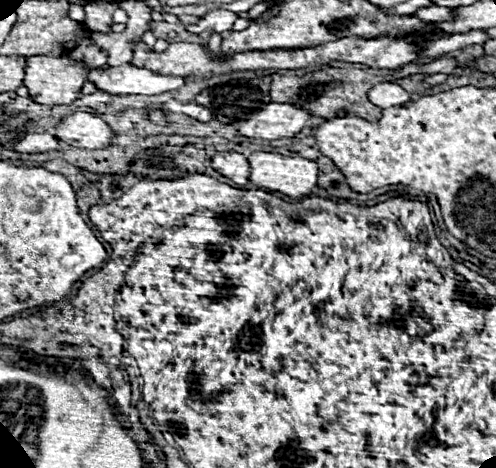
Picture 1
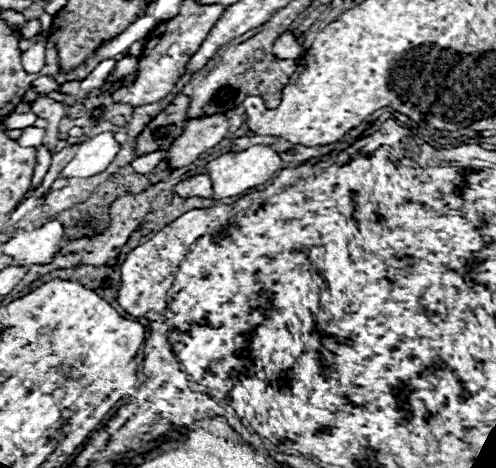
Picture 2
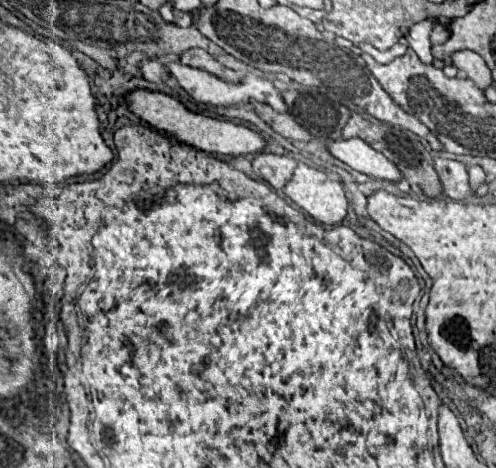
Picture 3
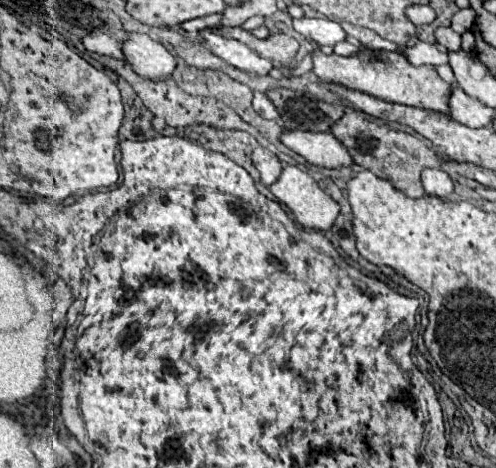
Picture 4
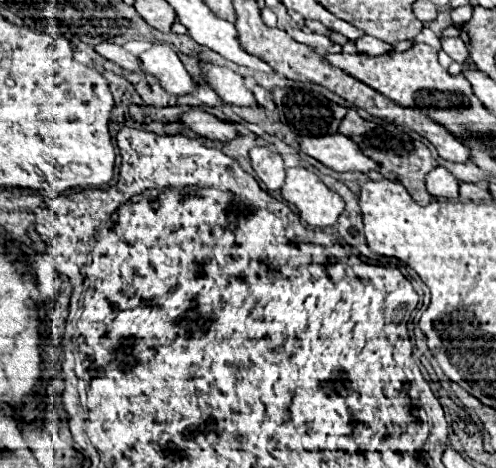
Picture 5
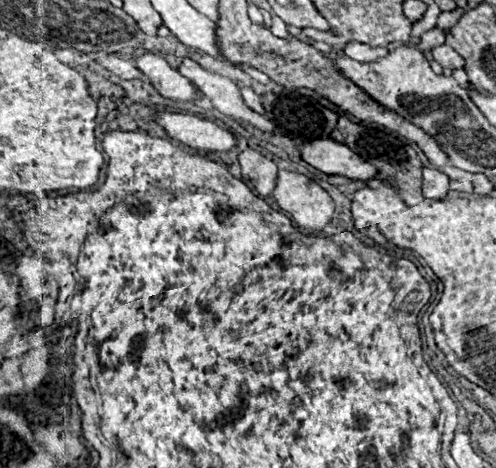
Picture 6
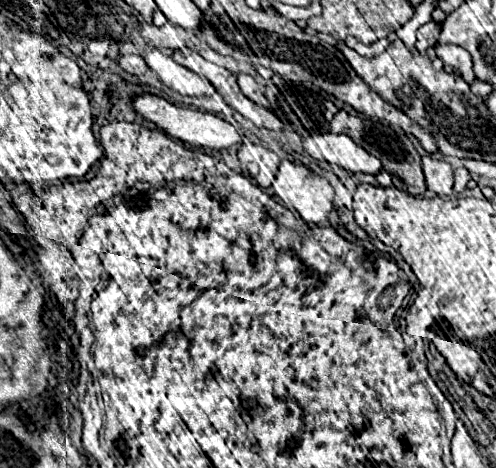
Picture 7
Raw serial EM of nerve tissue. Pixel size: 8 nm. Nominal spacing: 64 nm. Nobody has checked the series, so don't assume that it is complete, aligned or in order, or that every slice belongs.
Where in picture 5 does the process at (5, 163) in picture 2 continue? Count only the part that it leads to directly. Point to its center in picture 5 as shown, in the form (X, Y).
(150, 3)

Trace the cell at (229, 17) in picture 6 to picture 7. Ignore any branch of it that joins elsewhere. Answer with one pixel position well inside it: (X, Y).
(262, 37)

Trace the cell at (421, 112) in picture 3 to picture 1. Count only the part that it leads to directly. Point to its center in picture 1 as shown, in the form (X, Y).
(312, 19)

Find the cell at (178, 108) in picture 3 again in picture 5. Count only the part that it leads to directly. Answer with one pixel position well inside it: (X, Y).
(207, 125)

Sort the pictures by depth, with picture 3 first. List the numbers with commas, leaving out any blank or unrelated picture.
3, 7, 6, 5, 1, 4, 2

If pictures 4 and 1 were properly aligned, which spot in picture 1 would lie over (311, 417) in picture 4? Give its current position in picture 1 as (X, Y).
(394, 361)

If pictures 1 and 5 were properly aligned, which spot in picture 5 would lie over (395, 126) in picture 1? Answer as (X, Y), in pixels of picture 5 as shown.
(429, 214)

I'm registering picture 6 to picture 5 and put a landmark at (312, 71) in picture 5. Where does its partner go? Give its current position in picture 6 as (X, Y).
(301, 75)

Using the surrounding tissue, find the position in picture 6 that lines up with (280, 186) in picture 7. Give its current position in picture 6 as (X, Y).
(282, 194)

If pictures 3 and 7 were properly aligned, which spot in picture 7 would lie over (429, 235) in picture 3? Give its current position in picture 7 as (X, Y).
(416, 231)

